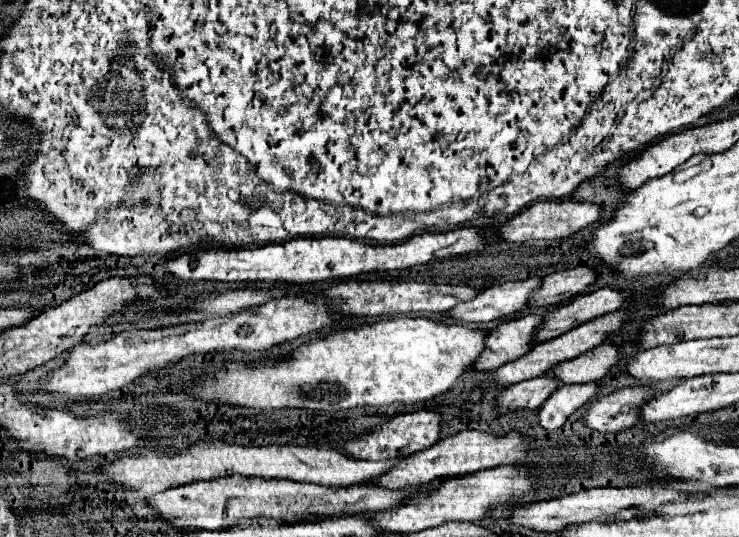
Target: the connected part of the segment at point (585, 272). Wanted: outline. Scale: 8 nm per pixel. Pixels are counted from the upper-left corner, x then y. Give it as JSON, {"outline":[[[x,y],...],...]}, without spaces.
{"outline":[[[578,266],[572,270],[548,274],[548,276],[544,276],[540,292],[536,292],[536,296],[532,296],[530,306],[564,304],[564,302],[572,300],[574,296],[582,294],[582,290],[586,290],[596,278],[598,278],[598,274],[588,266]]]}

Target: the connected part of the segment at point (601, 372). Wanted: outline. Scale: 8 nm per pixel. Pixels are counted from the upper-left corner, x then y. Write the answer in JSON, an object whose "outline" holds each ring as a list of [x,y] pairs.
{"outline":[[[600,344],[598,348],[580,354],[580,358],[572,358],[564,364],[558,364],[550,370],[550,374],[560,380],[560,384],[584,384],[596,382],[604,378],[610,368],[614,368],[620,360],[620,348],[616,344]]]}

